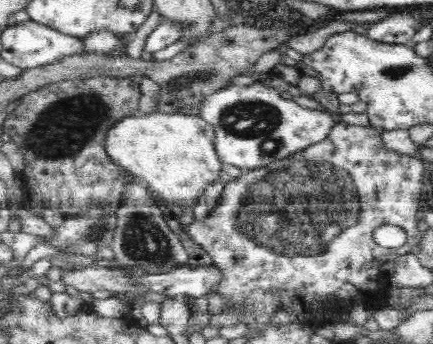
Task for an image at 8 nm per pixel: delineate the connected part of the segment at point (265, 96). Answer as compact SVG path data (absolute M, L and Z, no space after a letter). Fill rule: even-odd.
M255 82L248 86L227 85L208 94L200 102L198 115L214 127L217 138L215 145L223 162L238 166L244 171L266 168L278 160L286 160L300 151L305 151L326 139L334 125L338 124L334 122L331 113L303 108L292 99L284 99L280 96L274 85L265 85L262 82Z

